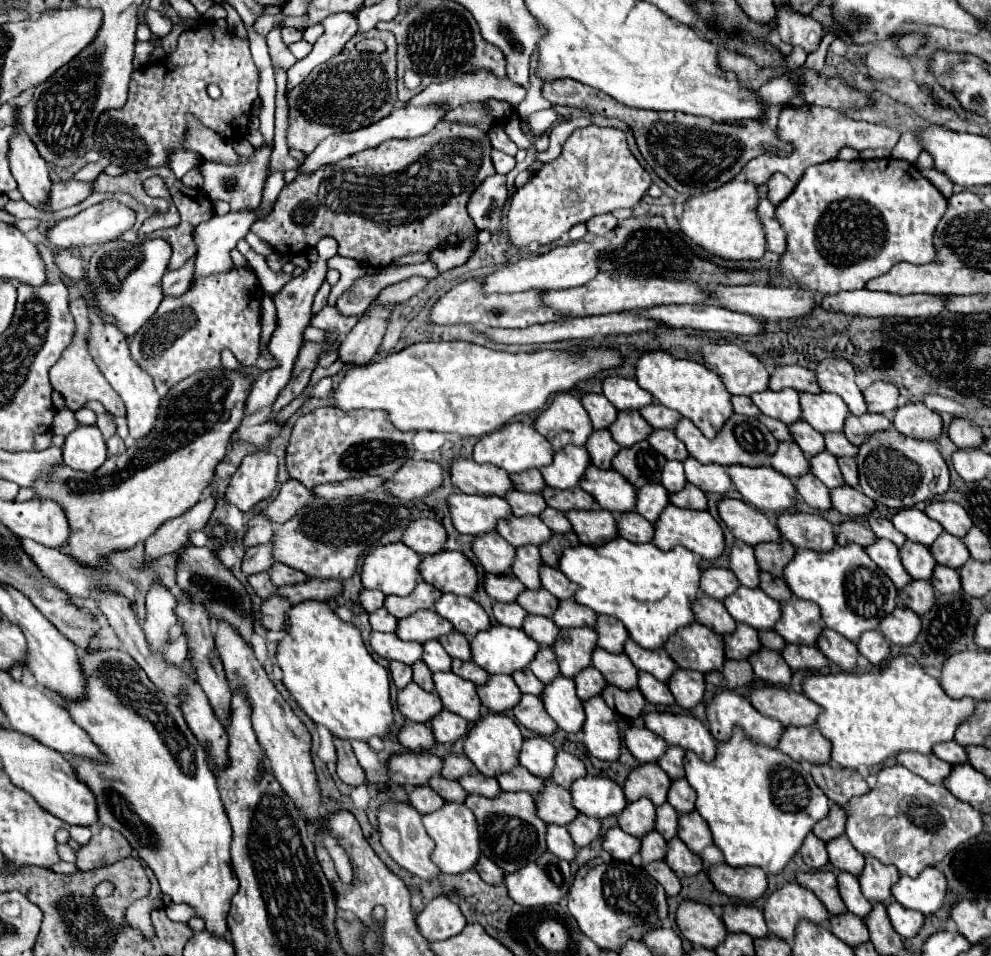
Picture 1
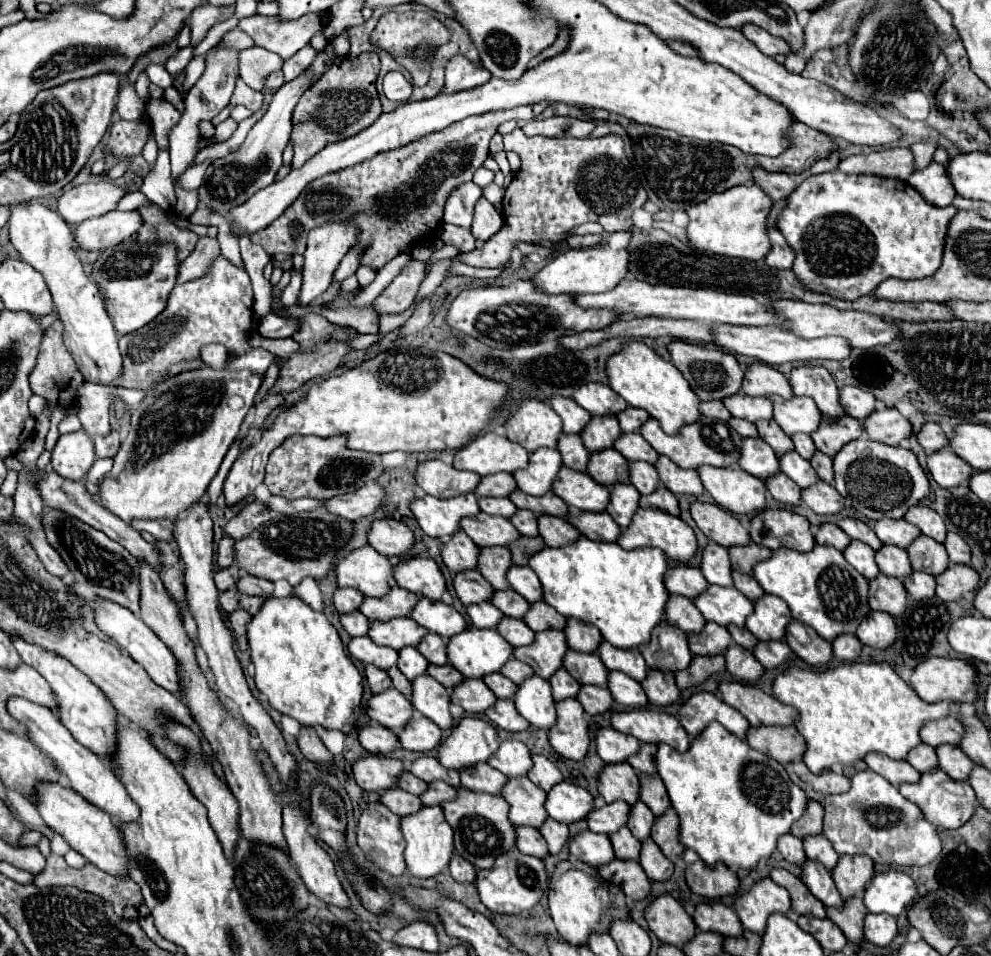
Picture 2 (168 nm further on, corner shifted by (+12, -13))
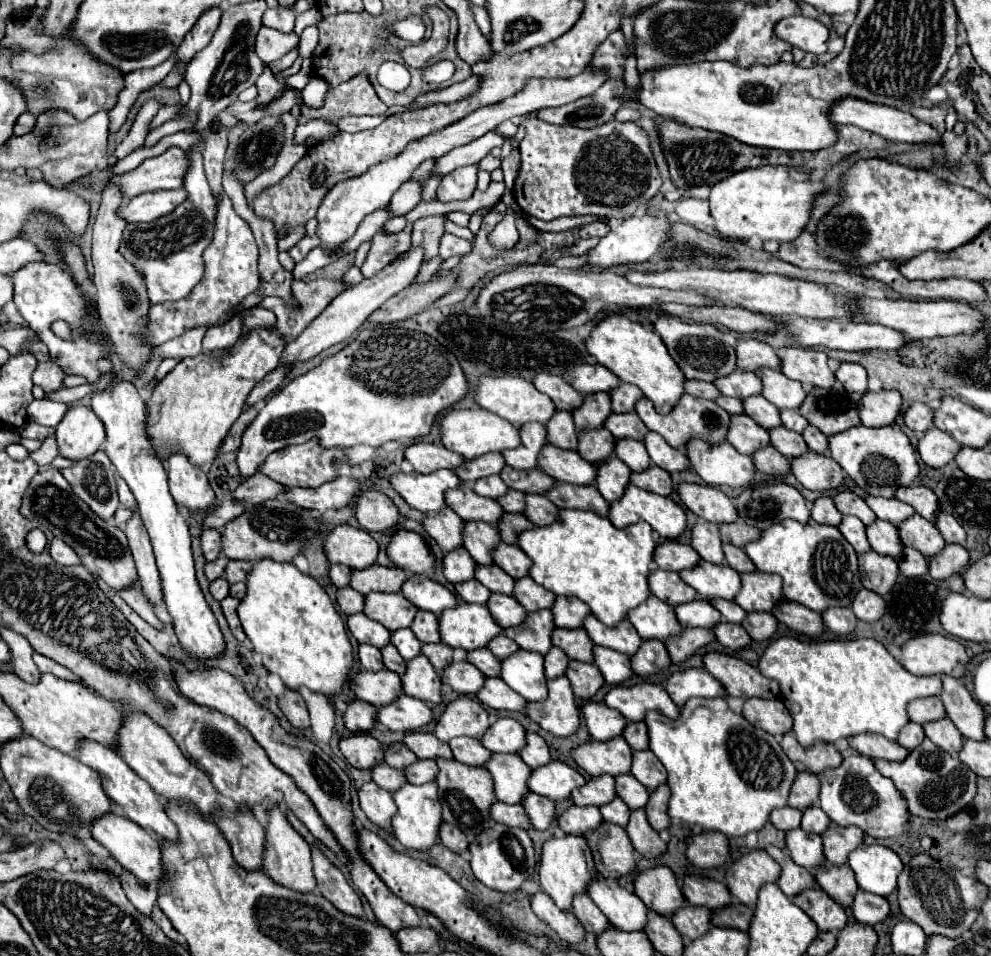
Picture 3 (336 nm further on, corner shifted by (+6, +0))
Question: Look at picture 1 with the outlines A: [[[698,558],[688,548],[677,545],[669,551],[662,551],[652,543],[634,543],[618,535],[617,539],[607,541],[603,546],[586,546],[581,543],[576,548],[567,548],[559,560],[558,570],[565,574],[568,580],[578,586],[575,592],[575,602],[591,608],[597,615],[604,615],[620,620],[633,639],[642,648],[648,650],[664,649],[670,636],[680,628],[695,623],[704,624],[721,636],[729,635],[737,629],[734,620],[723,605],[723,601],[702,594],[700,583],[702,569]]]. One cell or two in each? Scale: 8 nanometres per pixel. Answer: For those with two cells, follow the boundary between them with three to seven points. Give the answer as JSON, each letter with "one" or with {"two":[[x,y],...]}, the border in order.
{"A":{"two":[[702,594],[692,603],[692,611],[696,620]]}}

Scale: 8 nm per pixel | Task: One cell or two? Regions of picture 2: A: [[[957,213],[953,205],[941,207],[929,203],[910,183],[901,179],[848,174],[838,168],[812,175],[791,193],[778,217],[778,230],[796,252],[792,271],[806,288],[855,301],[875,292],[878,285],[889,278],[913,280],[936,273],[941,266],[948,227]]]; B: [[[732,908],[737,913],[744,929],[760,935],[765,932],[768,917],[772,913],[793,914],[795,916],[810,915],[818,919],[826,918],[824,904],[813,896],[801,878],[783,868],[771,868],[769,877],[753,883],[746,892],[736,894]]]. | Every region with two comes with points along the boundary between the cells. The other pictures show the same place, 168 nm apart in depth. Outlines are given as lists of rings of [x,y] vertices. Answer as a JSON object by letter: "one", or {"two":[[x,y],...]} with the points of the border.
{"A":"one","B":{"two":[[769,876],[787,891],[791,913]]}}

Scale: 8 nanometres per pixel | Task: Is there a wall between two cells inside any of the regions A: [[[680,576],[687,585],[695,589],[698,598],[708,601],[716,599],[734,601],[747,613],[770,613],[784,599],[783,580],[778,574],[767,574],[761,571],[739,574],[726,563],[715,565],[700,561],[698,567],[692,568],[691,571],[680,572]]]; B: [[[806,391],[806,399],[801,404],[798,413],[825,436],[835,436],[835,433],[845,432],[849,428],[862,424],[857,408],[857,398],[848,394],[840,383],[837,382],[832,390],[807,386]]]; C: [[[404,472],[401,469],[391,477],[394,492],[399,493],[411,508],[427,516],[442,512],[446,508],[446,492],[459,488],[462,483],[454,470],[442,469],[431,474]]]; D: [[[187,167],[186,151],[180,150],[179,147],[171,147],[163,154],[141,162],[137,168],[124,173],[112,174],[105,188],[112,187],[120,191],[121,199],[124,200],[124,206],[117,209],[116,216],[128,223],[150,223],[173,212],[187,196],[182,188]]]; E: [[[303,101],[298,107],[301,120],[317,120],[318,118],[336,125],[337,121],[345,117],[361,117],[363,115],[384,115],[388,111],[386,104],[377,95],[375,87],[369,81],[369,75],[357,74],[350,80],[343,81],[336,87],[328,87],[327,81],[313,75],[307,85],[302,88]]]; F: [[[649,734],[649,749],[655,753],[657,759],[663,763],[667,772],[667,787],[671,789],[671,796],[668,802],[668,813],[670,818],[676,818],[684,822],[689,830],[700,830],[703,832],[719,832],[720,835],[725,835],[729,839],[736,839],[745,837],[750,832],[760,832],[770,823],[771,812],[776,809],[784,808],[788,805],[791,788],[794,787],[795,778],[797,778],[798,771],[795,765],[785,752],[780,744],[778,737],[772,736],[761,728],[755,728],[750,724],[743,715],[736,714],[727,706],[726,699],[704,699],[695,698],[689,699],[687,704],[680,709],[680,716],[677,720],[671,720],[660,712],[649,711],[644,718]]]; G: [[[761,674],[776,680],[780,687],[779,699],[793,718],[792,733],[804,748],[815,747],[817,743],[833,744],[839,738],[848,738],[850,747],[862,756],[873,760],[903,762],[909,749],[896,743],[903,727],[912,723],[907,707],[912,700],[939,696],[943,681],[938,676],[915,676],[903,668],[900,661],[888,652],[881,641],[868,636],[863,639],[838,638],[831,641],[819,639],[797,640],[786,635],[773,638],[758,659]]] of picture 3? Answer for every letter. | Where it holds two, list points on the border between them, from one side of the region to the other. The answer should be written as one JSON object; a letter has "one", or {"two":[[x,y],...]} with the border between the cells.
{"A":{"two":[[740,574],[741,590],[734,600]]},"B":"one","C":"one","D":{"two":[[181,188],[139,193],[124,203]]},"E":{"two":[[328,87],[324,93],[322,103],[318,106],[302,104]]},"F":"one","G":{"two":[[849,739],[853,735],[869,731],[884,735],[895,741]]}}

